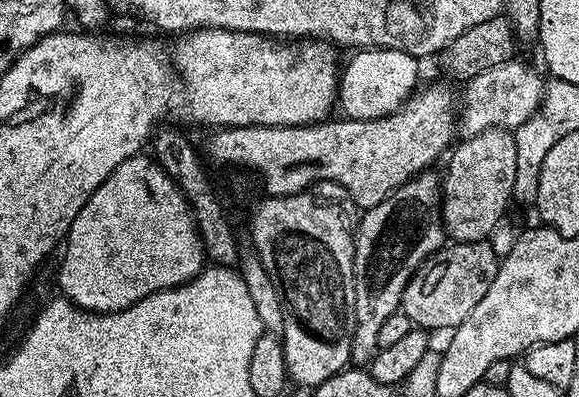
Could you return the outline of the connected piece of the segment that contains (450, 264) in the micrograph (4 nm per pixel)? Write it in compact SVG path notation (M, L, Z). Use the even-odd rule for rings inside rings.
M486 241L451 242L449 245L443 245L416 269L404 289L400 308L415 328L435 333L434 331L440 330L441 327L459 327L464 317L468 317L468 313L476 309L478 302L484 301L484 293L488 293L488 285L492 285L500 262L499 252L494 252L490 245Z

